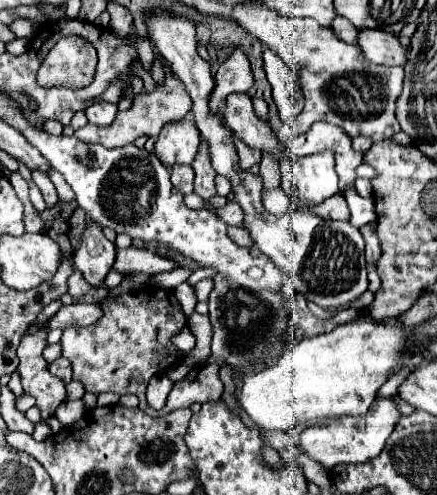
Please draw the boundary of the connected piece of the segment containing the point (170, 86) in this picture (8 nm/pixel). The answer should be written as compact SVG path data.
M167 76L163 86L157 86L157 90L151 92L151 94L137 96L133 100L133 106L127 112L119 112L111 126L87 124L87 126L76 130L74 136L87 144L101 144L101 146L107 146L107 148L117 148L117 146L125 146L125 144L135 142L135 138L143 136L143 134L147 134L151 138L157 138L157 134L161 132L161 128L167 122L185 118L189 114L189 110L191 110L191 98L185 92L183 82L179 82L179 78L175 78L175 76Z

